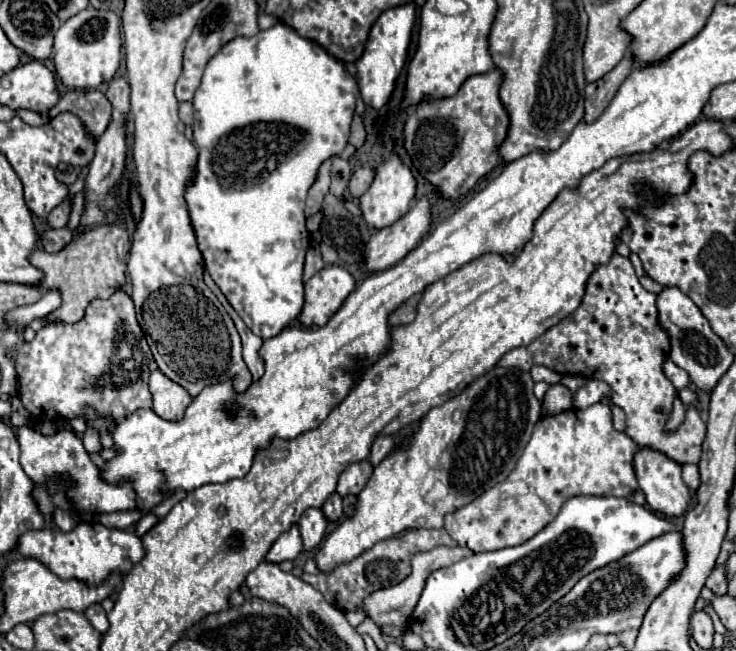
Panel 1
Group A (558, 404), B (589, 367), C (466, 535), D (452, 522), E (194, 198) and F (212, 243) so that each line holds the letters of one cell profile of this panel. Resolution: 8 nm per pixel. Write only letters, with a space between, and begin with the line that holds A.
A
B
C D
E F

